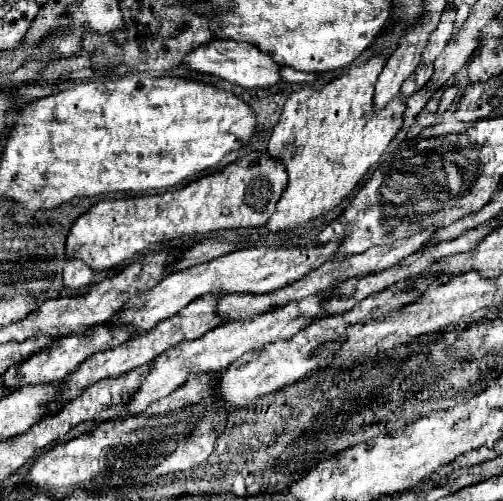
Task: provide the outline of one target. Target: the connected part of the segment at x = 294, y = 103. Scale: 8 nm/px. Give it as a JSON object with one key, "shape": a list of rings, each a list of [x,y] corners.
{"shape":[[[375,54],[365,64],[351,66],[343,76],[317,90],[303,87],[289,96],[267,146],[267,152],[283,160],[289,172],[289,184],[277,203],[276,213],[267,222],[269,230],[293,230],[335,208],[351,194],[399,132],[407,102],[403,92],[383,110],[373,108],[377,74],[385,62],[387,54]]]}

